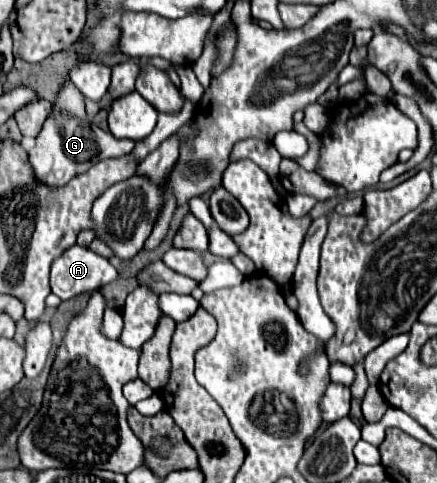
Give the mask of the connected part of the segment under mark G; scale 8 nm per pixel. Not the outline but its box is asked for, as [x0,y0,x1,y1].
[30,77,138,185]

